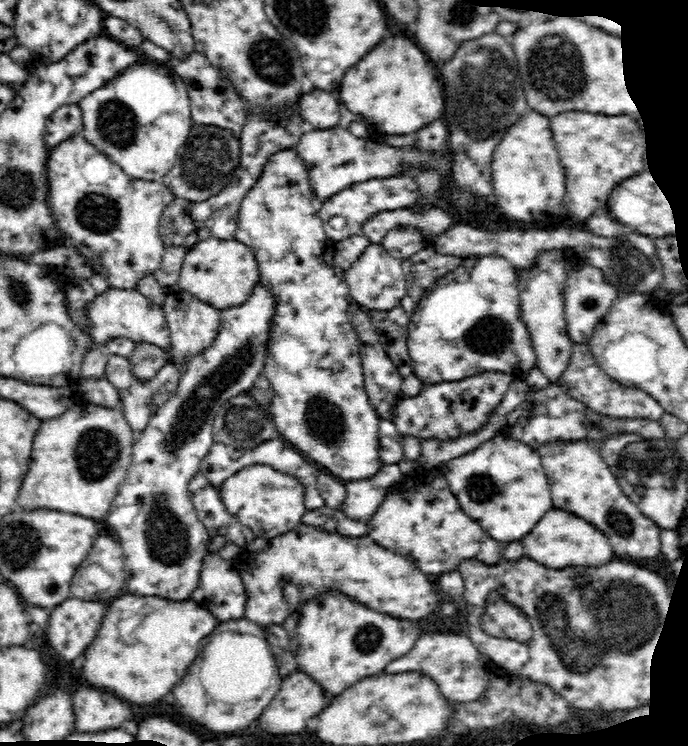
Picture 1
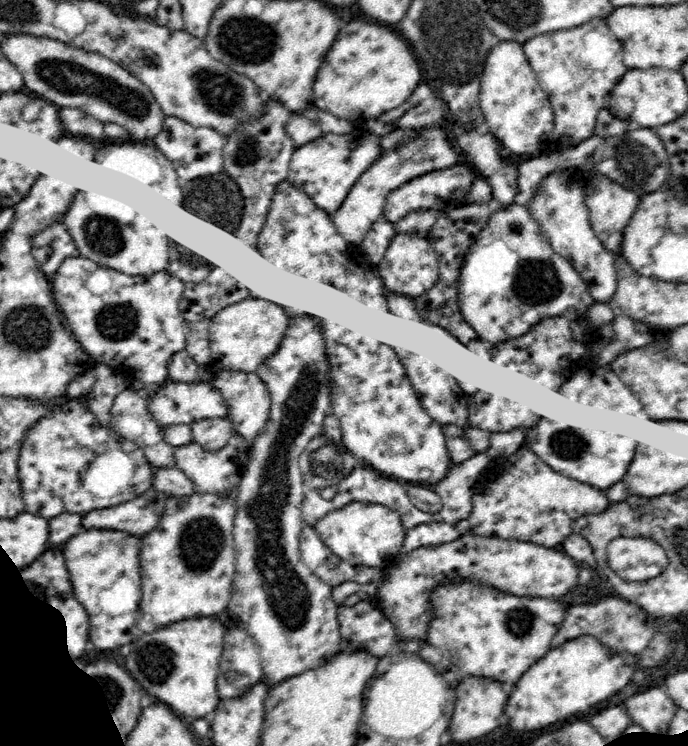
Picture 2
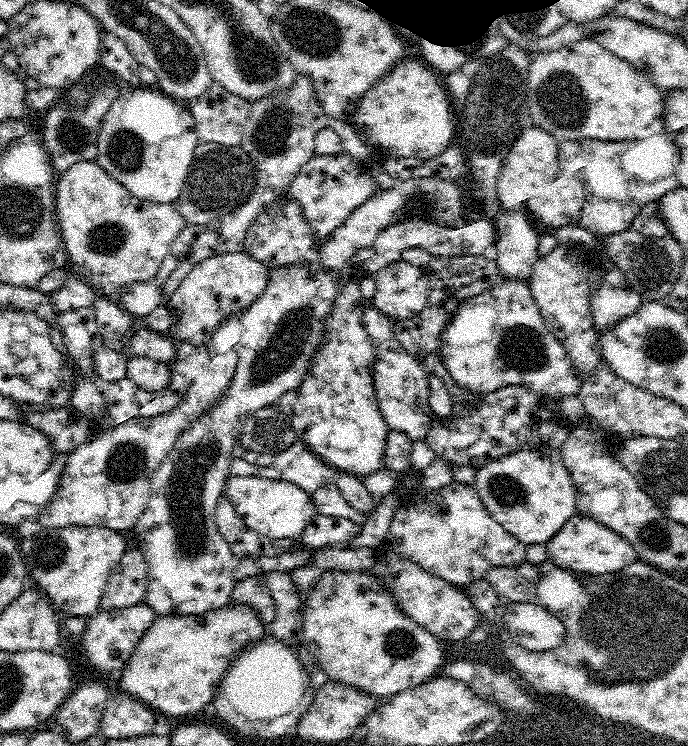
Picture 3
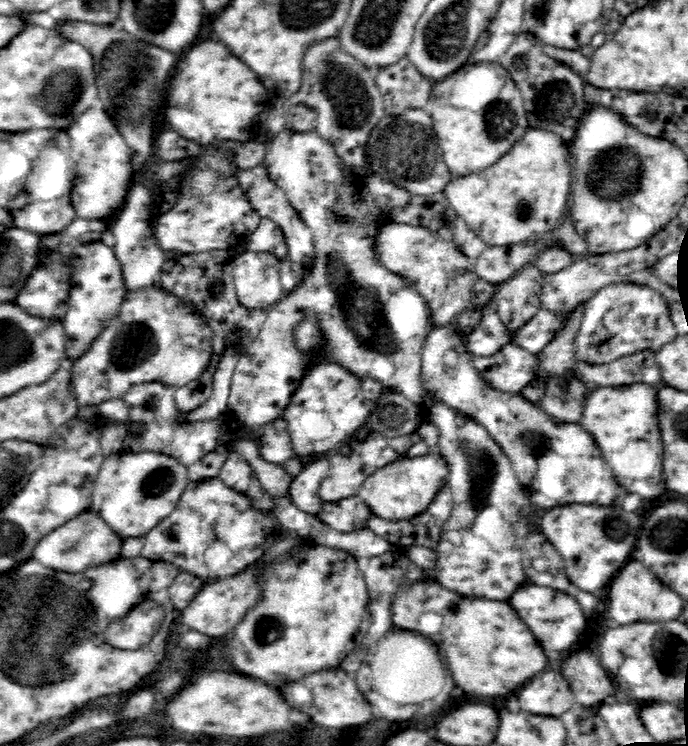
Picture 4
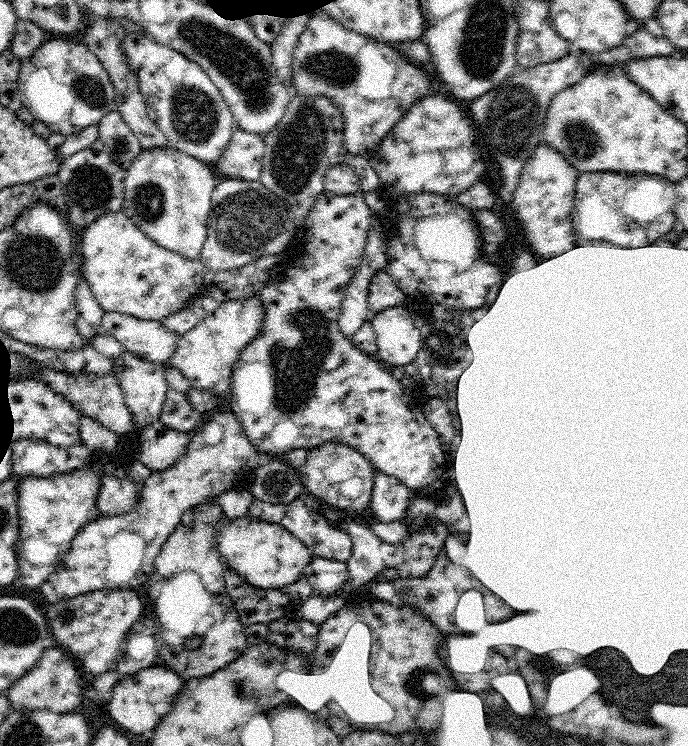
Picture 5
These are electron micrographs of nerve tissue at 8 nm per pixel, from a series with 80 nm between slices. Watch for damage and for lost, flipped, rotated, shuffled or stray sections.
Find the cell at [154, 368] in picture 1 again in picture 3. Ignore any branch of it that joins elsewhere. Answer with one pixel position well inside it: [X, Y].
[148, 374]

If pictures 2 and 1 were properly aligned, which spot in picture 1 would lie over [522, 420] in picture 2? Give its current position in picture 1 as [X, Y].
[448, 443]

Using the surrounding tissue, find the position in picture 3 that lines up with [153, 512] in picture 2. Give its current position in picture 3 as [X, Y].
[70, 430]

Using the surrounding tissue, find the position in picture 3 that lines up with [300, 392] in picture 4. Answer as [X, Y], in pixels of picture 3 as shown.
[360, 402]

